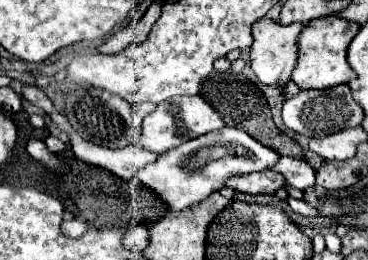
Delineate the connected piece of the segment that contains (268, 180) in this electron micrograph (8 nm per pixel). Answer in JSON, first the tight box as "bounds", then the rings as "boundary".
{"bounds":[225,169,285,195],"boundary":[[[267,169],[267,171],[259,171],[259,173],[235,175],[225,185],[235,189],[235,191],[257,195],[257,193],[275,193],[277,189],[283,187],[283,183],[285,183],[283,175]]]}

